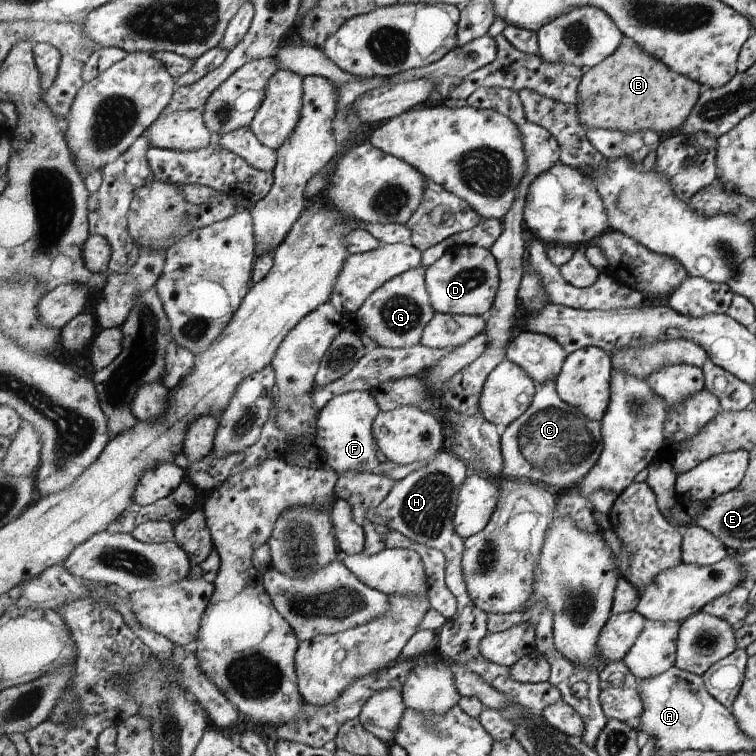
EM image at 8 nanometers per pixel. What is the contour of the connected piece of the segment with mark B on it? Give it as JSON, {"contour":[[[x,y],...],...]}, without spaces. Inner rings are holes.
{"contour":[[[624,36],[613,56],[585,71],[579,85],[579,122],[587,130],[606,128],[627,134],[654,130],[669,136],[681,131],[689,120],[703,89],[700,82],[673,72],[663,60],[647,54],[637,42]]]}

